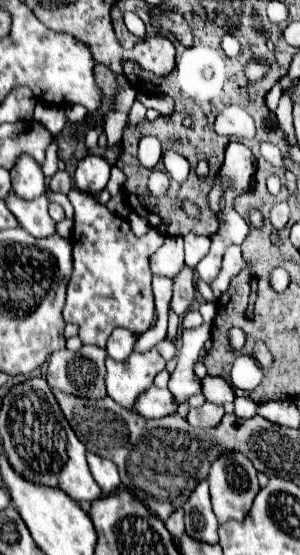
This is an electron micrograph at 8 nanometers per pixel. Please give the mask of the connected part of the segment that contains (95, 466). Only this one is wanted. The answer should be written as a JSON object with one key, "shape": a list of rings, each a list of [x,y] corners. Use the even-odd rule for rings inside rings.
{"shape":[[[87,452],[87,464],[89,464],[89,470],[91,470],[95,482],[99,484],[99,488],[103,490],[105,496],[111,494],[111,490],[121,484],[119,474],[117,474],[117,466],[111,460],[101,458],[93,452]]]}

